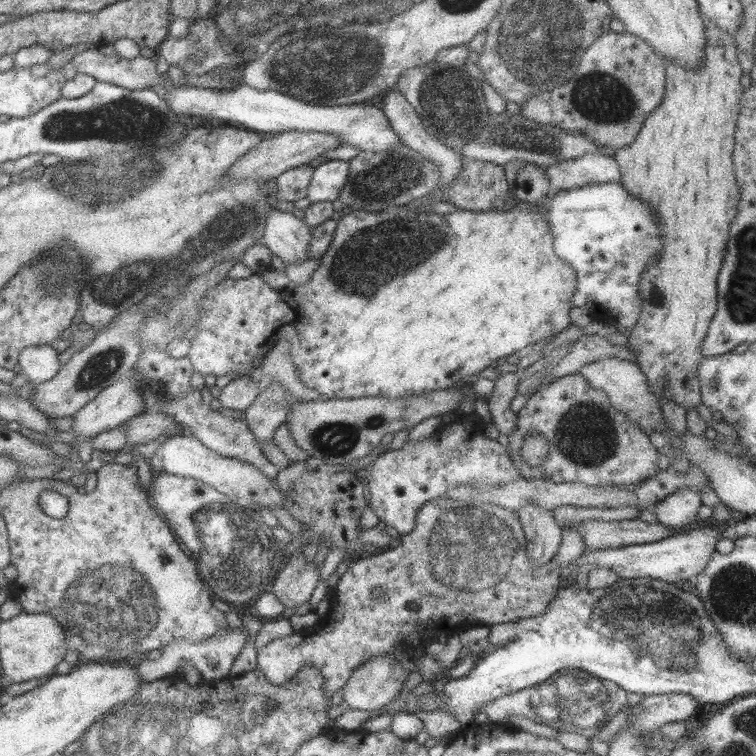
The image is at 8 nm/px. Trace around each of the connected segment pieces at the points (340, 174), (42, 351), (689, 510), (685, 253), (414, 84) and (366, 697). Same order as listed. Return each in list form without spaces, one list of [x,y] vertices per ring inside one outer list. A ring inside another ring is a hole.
[[[328,159],[315,168],[308,187],[308,198],[313,203],[334,202],[349,177],[349,161]]]
[[[50,345],[26,346],[19,352],[18,366],[32,383],[50,380],[60,366],[59,353]]]
[[[684,487],[658,501],[654,511],[659,524],[674,529],[697,521],[697,514],[702,505],[699,490]]]
[[[704,18],[705,21],[705,43],[704,46],[704,58],[699,64],[699,67],[691,69],[686,65],[683,65],[680,61],[673,61],[672,59],[664,58],[664,55],[658,54],[660,59],[664,61],[666,82],[665,82],[665,93],[663,94],[662,102],[650,113],[643,122],[642,128],[636,135],[636,138],[626,146],[619,148],[615,151],[613,159],[618,163],[622,176],[622,186],[626,187],[633,195],[640,197],[643,201],[646,201],[657,214],[659,221],[666,226],[662,226],[664,230],[664,254],[662,258],[658,259],[656,268],[652,265],[646,267],[646,271],[640,275],[640,283],[638,283],[638,294],[640,294],[640,301],[643,302],[642,313],[640,313],[640,319],[638,323],[634,325],[632,330],[627,331],[629,340],[627,341],[627,347],[632,349],[637,354],[637,362],[642,372],[648,379],[648,386],[652,390],[652,394],[661,400],[672,400],[681,404],[685,410],[695,409],[701,404],[701,389],[700,380],[698,376],[698,365],[702,362],[703,354],[701,354],[701,344],[703,338],[708,334],[711,320],[714,318],[717,312],[717,286],[718,286],[718,274],[722,268],[722,262],[724,262],[724,256],[726,256],[726,243],[729,238],[729,226],[730,221],[735,217],[738,210],[738,201],[740,198],[740,187],[737,181],[735,173],[735,166],[733,163],[733,152],[735,151],[735,132],[737,129],[737,122],[739,119],[739,112],[741,111],[741,94],[745,91],[746,86],[740,82],[742,80],[742,66],[738,57],[738,50],[736,50],[737,44],[735,38],[725,30],[722,30],[716,23],[710,22],[708,18]]]
[[[433,63],[413,66],[402,71],[395,87],[413,106],[425,131],[458,154],[491,119],[482,82],[471,77],[466,68]]]
[[[395,653],[373,656],[354,670],[343,686],[344,701],[354,710],[382,708],[401,692],[408,674]]]

